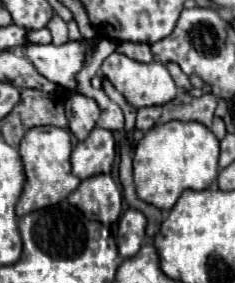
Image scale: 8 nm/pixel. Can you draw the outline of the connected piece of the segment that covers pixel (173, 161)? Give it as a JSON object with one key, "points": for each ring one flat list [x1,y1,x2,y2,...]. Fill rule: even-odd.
{"points":[[177,120,155,126,143,136,133,154,133,178,137,196,143,202,169,212,175,206,175,200,179,200,179,196,187,188,203,190,215,186,215,180,219,176,217,158,219,140,211,134,207,126,199,122]]}

